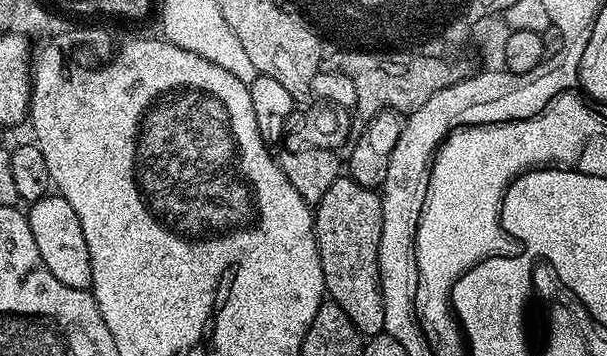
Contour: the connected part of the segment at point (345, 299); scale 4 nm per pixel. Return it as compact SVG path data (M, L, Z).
M338 177L331 189L315 205L313 231L317 234L319 261L323 265L323 281L328 298L351 317L351 325L359 329L362 337L380 335L385 329L385 306L381 292L381 266L379 245L383 233L383 205L381 196L374 188L364 187L348 177Z

